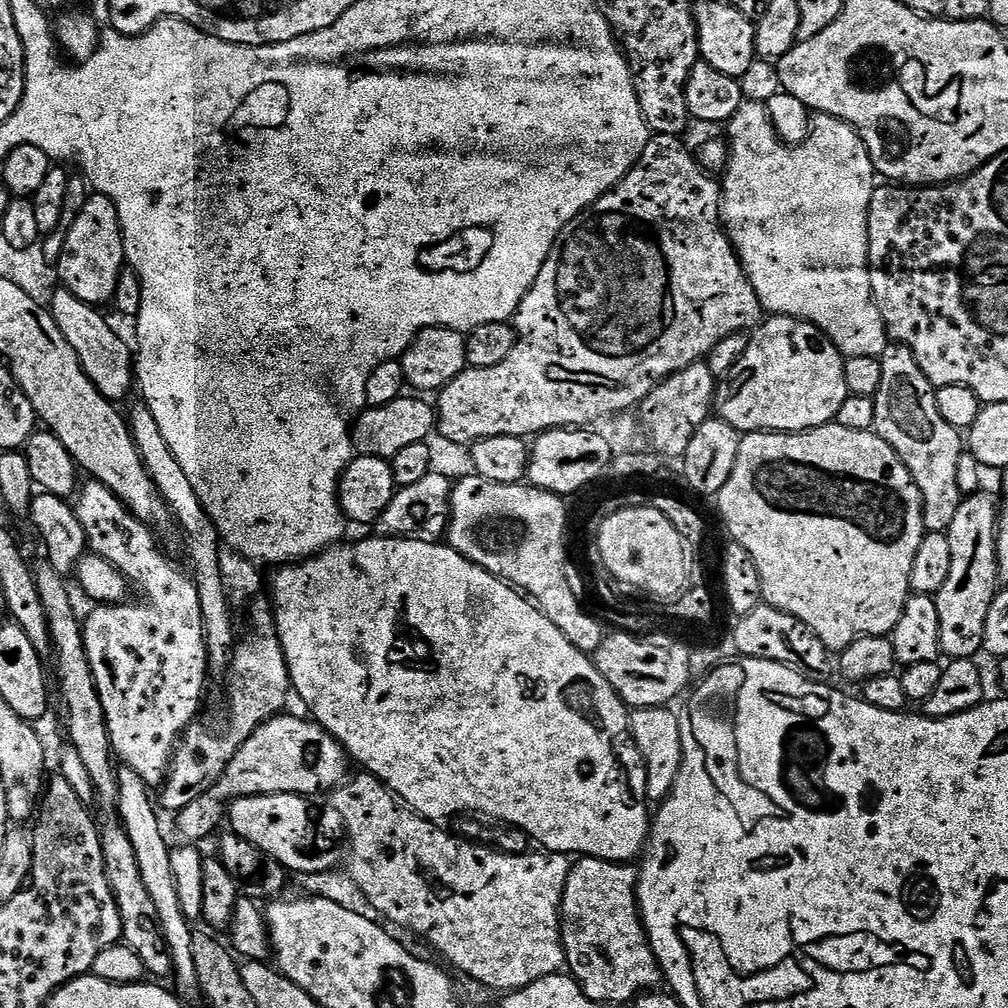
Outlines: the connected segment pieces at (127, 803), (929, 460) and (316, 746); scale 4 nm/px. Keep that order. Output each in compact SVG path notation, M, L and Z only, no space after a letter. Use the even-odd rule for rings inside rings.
M121 767L116 777L118 798L114 802L118 819L130 842L134 846L134 858L138 858L138 870L142 874L142 882L146 882L146 890L150 890L150 898L154 898L154 906L158 910L160 927L164 929L164 937L168 940L168 948L172 951L172 962L175 975L180 975L180 981L174 985L175 991L181 997L188 998L191 992L200 992L198 970L194 970L194 931L193 921L182 914L182 905L178 902L178 886L174 886L174 869L170 866L172 848L164 837L164 828L156 817L156 808L152 805L153 793L148 784L134 774L134 770ZM152 795L152 796L151 796Z
M889 343L882 359L882 386L875 394L875 433L888 443L908 467L924 503L924 526L928 532L947 532L962 493L958 486L958 458L962 436L942 414L938 414L938 398L926 374L904 344Z
M281 714L270 718L238 750L222 778L205 796L194 798L190 806L175 817L181 841L200 842L225 819L226 806L243 796L269 796L270 794L294 794L316 798L319 792L331 793L349 779L350 757L344 747L311 718Z

